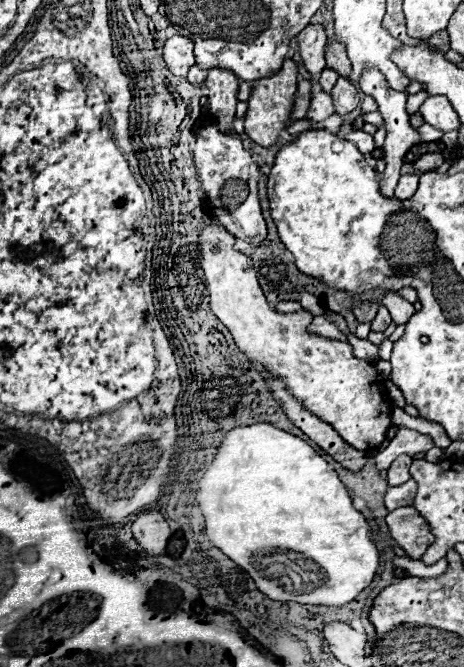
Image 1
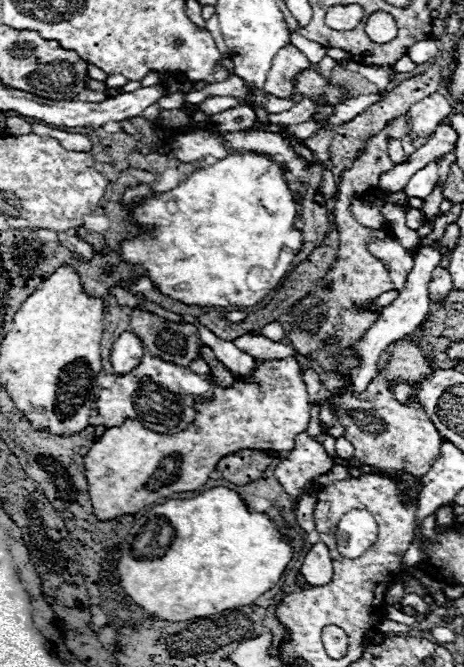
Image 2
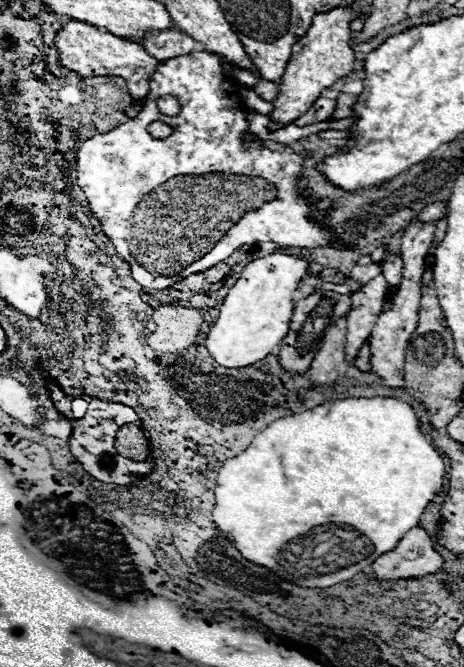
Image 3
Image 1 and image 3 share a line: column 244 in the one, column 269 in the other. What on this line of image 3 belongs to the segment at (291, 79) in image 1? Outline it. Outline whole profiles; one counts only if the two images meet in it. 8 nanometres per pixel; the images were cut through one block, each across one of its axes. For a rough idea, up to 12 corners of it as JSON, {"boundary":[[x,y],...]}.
{"boundary":[[350,6],[316,14],[292,48],[268,128],[292,124],[354,68]]}

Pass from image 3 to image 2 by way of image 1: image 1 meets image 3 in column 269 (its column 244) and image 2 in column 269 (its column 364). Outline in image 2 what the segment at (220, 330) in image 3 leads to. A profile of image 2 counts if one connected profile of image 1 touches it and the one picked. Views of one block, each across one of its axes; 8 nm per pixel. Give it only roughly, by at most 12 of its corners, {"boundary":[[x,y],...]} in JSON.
{"boundary":[[294,356],[196,402],[188,430],[128,418],[84,456],[96,518],[198,490],[222,456],[288,452],[310,402]]}

